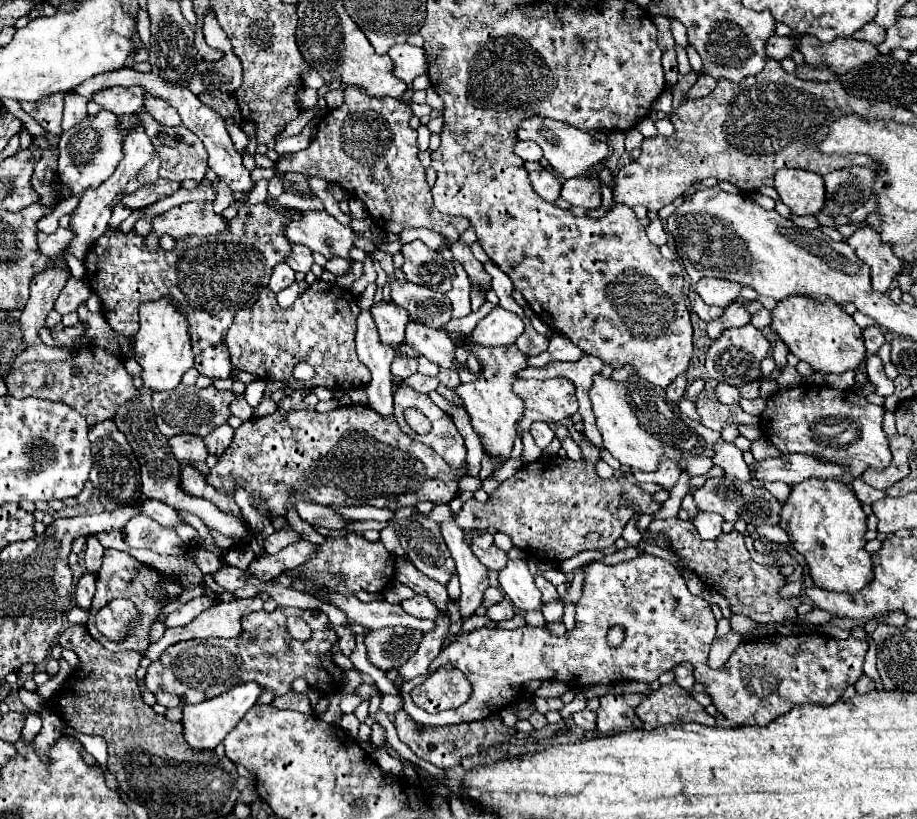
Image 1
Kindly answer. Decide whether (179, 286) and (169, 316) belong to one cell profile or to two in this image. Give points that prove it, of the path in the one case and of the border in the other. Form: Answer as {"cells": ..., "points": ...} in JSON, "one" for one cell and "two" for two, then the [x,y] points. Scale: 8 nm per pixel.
{"cells":"two","points":[[135,336],[140,329],[139,307],[144,302],[158,301],[159,299],[170,297],[179,313],[184,315],[187,320],[192,349]]}

